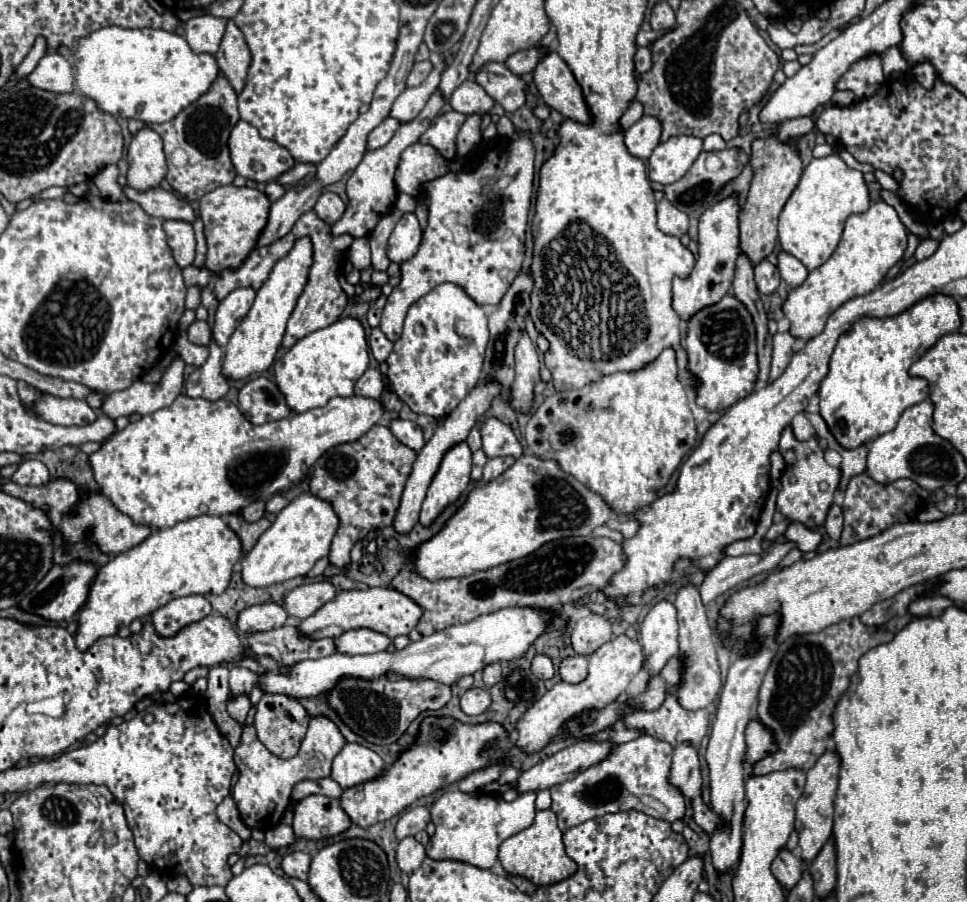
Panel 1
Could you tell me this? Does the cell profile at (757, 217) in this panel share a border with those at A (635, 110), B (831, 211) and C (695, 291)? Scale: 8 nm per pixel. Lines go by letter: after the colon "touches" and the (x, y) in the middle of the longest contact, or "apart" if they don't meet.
A: apart
B: touches (785, 203)
C: touches (738, 230)

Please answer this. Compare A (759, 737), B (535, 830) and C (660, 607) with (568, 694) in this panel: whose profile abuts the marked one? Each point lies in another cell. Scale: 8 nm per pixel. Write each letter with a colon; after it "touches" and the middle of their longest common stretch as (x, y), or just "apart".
A: apart
B: apart
C: touches (642, 650)

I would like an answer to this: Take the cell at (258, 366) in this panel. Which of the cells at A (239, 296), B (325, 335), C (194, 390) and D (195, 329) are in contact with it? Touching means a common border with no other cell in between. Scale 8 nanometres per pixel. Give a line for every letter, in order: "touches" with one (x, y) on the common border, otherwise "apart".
A: touches (241, 320)
B: touches (273, 362)
C: touches (221, 367)
D: apart

